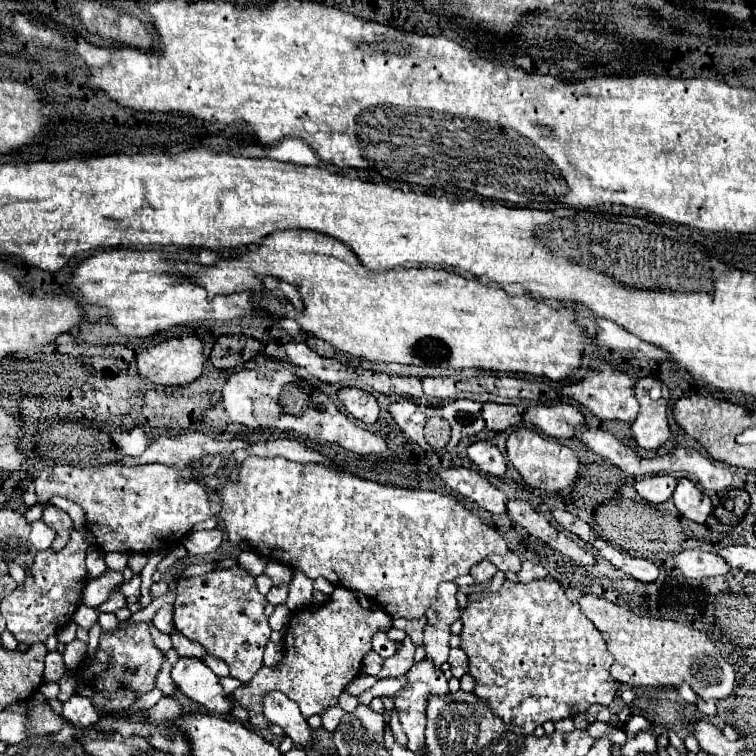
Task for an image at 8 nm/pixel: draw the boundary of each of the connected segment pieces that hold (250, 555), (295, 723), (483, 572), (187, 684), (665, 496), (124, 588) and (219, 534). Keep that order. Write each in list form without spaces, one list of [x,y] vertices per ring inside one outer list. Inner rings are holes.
[[[242,551],[240,555],[238,555],[238,567],[242,567],[242,569],[246,569],[250,575],[262,575],[262,571],[264,571],[264,565],[266,565],[268,561],[264,559],[264,557],[260,557],[258,553],[254,553],[254,551]]]
[[[268,691],[262,697],[262,713],[268,717],[270,723],[280,725],[284,731],[284,737],[290,737],[294,743],[302,747],[312,747],[314,735],[312,729],[308,727],[306,719],[302,717],[298,705],[284,697],[280,691]]]
[[[483,559],[478,565],[472,567],[470,575],[474,578],[476,584],[485,584],[492,581],[498,568],[490,563],[488,559]]]
[[[180,657],[172,667],[172,681],[176,687],[196,701],[198,705],[206,707],[210,713],[228,713],[232,703],[228,701],[226,691],[220,685],[220,679],[206,667],[204,661],[196,657]]]
[[[670,475],[650,477],[650,479],[638,481],[634,487],[642,499],[650,503],[664,503],[672,499],[672,493],[676,489],[676,477],[670,477]]]
[[[141,573],[135,574],[132,580],[128,583],[123,583],[120,586],[120,592],[127,598],[129,596],[136,596],[138,601],[141,598],[140,593]]]
[[[218,527],[212,531],[192,531],[184,537],[182,545],[190,555],[208,555],[220,547],[222,537],[224,537],[224,531]]]

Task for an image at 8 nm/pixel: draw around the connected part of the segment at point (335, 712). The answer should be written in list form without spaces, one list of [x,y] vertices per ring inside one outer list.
[[[330,707],[330,709],[326,709],[326,711],[320,715],[320,717],[322,717],[322,729],[334,731],[334,729],[338,727],[342,715],[344,715],[344,711],[342,711],[340,707]]]

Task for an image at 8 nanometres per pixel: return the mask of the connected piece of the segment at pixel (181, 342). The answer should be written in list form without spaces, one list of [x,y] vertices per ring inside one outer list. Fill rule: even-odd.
[[[194,335],[162,341],[138,355],[138,373],[164,387],[196,381],[202,365],[202,341]]]

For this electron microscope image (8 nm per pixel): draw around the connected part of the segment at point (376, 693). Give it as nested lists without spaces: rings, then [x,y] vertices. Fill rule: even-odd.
[[[390,677],[390,679],[378,679],[378,683],[372,687],[372,689],[368,689],[368,691],[364,691],[362,695],[358,695],[358,699],[360,699],[360,703],[364,703],[364,705],[370,705],[370,701],[374,699],[374,697],[384,697],[384,695],[388,695],[388,697],[392,697],[400,687],[404,687],[404,677]]]

